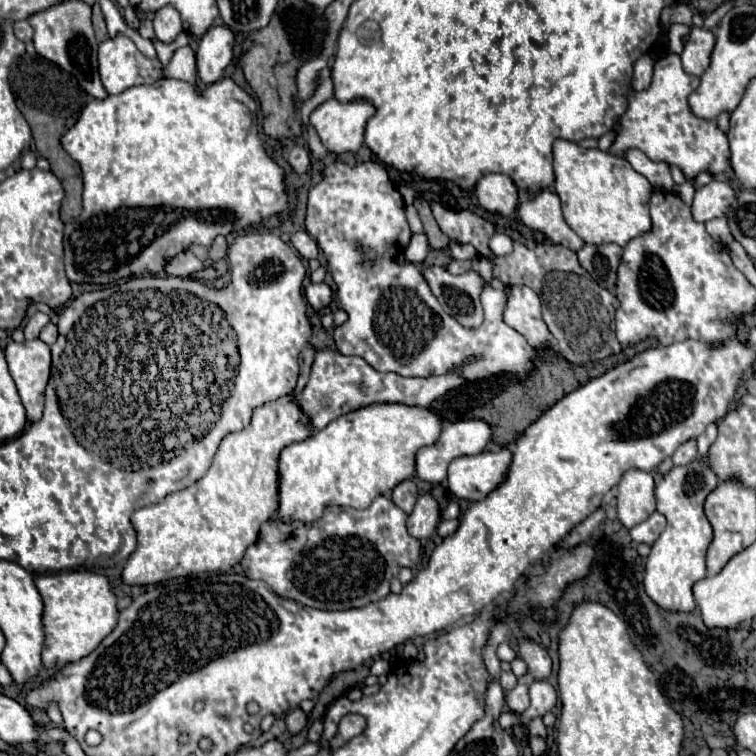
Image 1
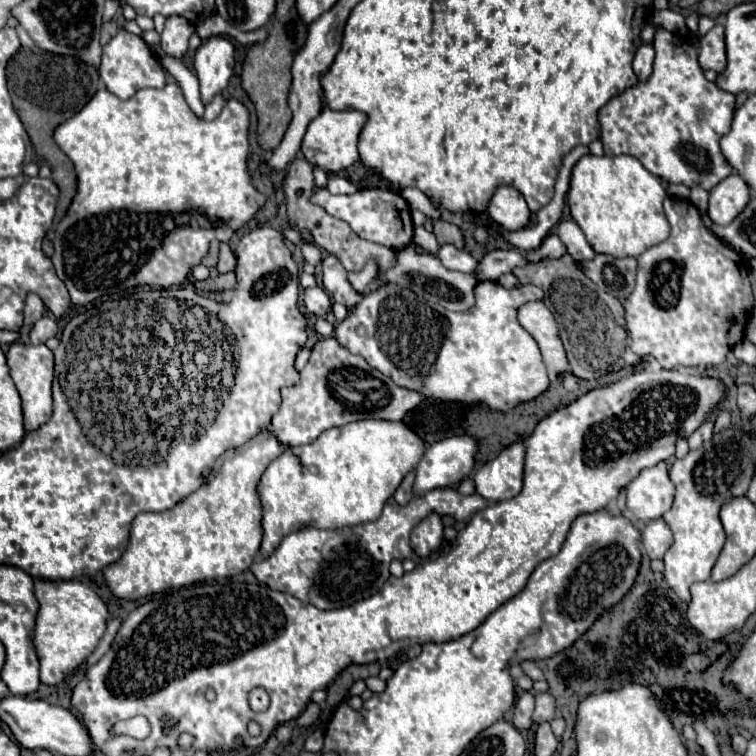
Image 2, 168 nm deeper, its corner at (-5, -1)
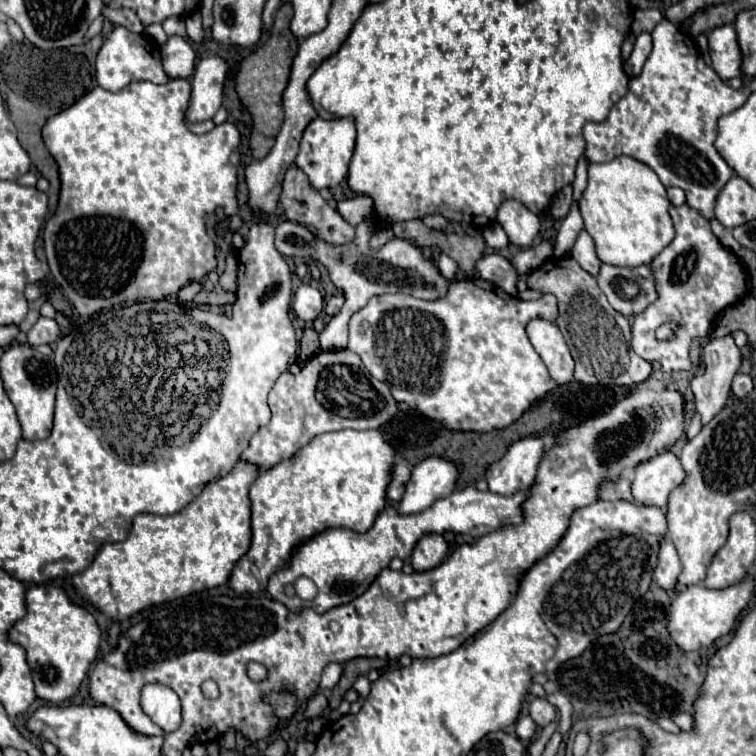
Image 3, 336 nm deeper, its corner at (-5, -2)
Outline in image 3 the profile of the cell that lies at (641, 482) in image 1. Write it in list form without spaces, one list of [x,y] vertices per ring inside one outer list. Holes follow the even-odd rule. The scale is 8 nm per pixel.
[[[672,452],[660,454],[660,456],[640,464],[640,466],[636,466],[636,476],[634,476],[634,482],[632,482],[634,502],[642,504],[642,506],[656,506],[656,508],[664,510],[666,502],[668,502],[668,494],[676,486],[680,486],[682,480],[684,480],[684,470],[680,468],[680,460]]]

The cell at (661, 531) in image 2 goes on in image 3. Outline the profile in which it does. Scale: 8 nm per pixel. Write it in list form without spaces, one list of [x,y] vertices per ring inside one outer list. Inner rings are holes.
[[[662,538],[660,550],[658,550],[658,564],[654,568],[654,578],[660,588],[674,590],[678,574],[680,574],[680,560],[678,560],[676,548],[668,538]]]

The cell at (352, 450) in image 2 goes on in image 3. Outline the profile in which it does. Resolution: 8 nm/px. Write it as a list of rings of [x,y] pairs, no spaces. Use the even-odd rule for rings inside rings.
[[[338,430],[326,432],[316,436],[304,448],[300,448],[292,458],[282,460],[280,464],[260,472],[260,476],[250,486],[250,500],[252,500],[252,546],[250,550],[238,560],[232,576],[230,586],[234,592],[260,592],[266,588],[268,576],[288,560],[288,552],[300,540],[314,536],[326,528],[350,528],[354,532],[366,532],[378,512],[384,508],[386,502],[386,488],[392,480],[392,470],[398,460],[396,448],[384,440],[378,430]]]

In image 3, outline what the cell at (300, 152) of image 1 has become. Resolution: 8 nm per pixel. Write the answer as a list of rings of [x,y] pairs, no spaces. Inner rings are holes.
[[[296,164],[290,166],[286,176],[284,176],[284,188],[282,188],[282,194],[280,194],[280,204],[282,204],[288,220],[298,222],[298,224],[308,226],[308,228],[314,228],[318,240],[324,240],[330,246],[342,246],[342,244],[354,242],[354,226],[348,224],[340,216],[338,210],[328,206],[328,202],[318,194],[318,190],[312,188],[308,176]]]

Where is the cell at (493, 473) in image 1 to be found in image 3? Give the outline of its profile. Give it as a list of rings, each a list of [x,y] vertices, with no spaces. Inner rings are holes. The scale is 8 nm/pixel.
[[[522,438],[514,442],[502,460],[494,462],[486,472],[490,492],[502,496],[526,492],[534,482],[542,454],[544,444],[540,438]]]

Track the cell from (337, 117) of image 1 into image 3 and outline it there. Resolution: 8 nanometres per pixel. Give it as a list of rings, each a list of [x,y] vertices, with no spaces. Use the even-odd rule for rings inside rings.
[[[352,116],[334,118],[334,120],[316,118],[304,130],[304,136],[300,142],[300,152],[296,156],[296,166],[300,166],[306,172],[306,176],[310,178],[310,184],[316,190],[334,188],[348,174],[350,158],[354,152],[354,142],[356,142],[356,124],[354,124]]]

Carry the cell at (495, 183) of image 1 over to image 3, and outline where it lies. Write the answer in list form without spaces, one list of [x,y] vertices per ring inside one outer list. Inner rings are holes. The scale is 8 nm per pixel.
[[[506,200],[506,202],[502,202],[502,206],[498,208],[496,220],[504,228],[504,232],[508,234],[510,242],[516,244],[516,246],[520,246],[520,248],[532,246],[534,238],[538,236],[538,228],[540,228],[538,216],[532,214],[518,200]]]

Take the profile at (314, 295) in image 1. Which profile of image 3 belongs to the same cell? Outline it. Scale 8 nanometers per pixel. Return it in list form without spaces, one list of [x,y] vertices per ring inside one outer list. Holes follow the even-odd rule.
[[[300,284],[300,288],[294,294],[292,306],[294,306],[294,312],[300,320],[312,322],[324,310],[324,298],[318,288],[314,288],[310,284]]]

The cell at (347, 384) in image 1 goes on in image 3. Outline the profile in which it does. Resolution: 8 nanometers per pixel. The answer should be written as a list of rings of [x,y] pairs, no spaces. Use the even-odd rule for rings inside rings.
[[[350,350],[318,352],[304,364],[300,374],[292,376],[290,372],[284,372],[268,394],[268,406],[272,410],[272,420],[252,436],[250,446],[240,456],[246,462],[260,466],[260,470],[294,456],[318,434],[344,428],[380,428],[392,420],[400,408],[390,386],[372,378],[360,356]]]

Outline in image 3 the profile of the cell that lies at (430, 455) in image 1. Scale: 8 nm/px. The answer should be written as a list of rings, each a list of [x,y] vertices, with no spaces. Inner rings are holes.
[[[428,456],[418,462],[406,484],[404,498],[398,504],[400,514],[422,512],[436,498],[448,496],[456,490],[458,466],[440,456]]]

